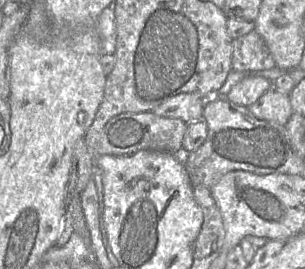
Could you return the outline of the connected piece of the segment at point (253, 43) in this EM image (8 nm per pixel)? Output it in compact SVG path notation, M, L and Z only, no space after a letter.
M255 31L232 41L232 70L269 70L276 63L262 37Z

